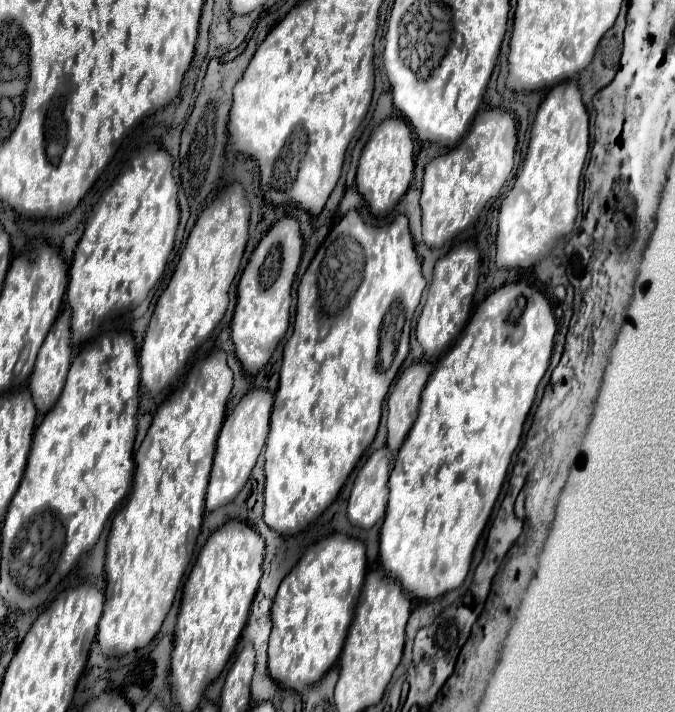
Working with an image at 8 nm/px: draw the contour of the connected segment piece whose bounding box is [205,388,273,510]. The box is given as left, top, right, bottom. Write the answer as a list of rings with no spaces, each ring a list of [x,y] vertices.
[[[255,388],[249,390],[241,402],[227,414],[223,428],[217,438],[217,452],[213,460],[213,470],[211,470],[211,480],[207,488],[207,510],[215,510],[227,502],[231,502],[245,482],[249,480],[249,474],[257,462],[259,452],[265,446],[267,434],[269,434],[269,416],[271,416],[271,406],[273,406],[273,394],[265,388]]]

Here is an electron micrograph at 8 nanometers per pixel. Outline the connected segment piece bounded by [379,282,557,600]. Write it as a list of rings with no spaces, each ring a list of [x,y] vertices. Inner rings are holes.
[[[525,282],[505,284],[479,304],[461,336],[429,376],[421,394],[419,416],[399,448],[389,478],[391,492],[379,550],[387,576],[397,580],[411,596],[435,600],[463,584],[475,544],[491,516],[511,454],[519,444],[525,418],[535,400],[537,384],[547,372],[555,332],[555,316],[539,290]],[[521,298],[525,298],[525,304],[519,304]]]

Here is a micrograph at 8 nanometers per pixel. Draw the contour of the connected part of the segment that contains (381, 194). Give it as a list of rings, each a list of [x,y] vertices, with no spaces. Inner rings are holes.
[[[403,118],[383,120],[371,134],[371,140],[363,148],[357,168],[357,190],[369,204],[373,214],[387,214],[401,200],[413,180],[413,140],[411,130]]]

